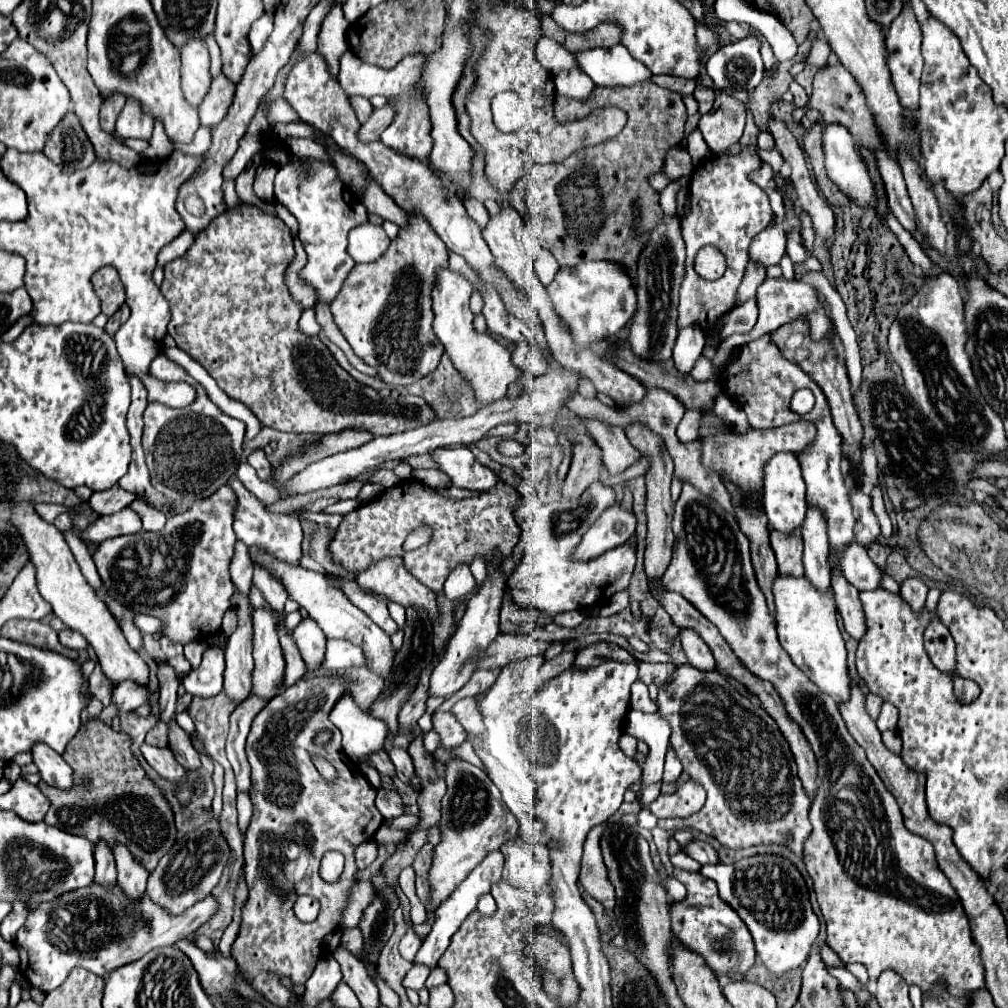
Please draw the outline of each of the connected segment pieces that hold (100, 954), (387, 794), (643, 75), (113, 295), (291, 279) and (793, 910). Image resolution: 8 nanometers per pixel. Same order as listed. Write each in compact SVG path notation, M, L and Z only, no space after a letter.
M94 883L86 889L64 893L64 897L58 897L52 903L42 903L28 915L14 939L20 953L18 969L32 987L44 993L62 985L74 967L84 967L102 977L136 961L152 949L168 947L178 939L188 937L214 917L218 907L218 899L208 895L186 909L182 917L166 917L166 913L146 897L146 905L142 905L142 921L134 921L134 917L130 917L130 909L122 905L122 893L118 893L118 887L114 887L114 893L106 893L106 889L98 889Z
M382 787L376 789L376 807L384 819L400 817L404 813L404 803L402 803L400 795L396 791L388 791Z
M624 45L596 47L576 53L582 71L600 87L630 87L652 77L650 69L634 59Z
M110 265L102 267L92 275L90 281L92 281L96 295L102 301L102 313L108 317L114 315L120 309L120 305L124 303L124 287L120 283L118 271L112 269Z
M298 237L294 239L294 249L296 249L296 255L294 255L294 261L288 265L286 269L286 287L290 291L290 295L294 297L294 301L302 307L302 309L308 309L308 307L314 307L316 303L316 293L314 289L310 289L308 285L304 285L300 279L298 279L298 271L304 267L306 263L306 253L302 249L302 243L298 241Z
M754 855L732 865L704 865L700 873L716 881L720 897L730 903L748 925L756 953L768 971L782 977L802 967L818 937L820 923L810 907L806 883L788 859L778 855Z

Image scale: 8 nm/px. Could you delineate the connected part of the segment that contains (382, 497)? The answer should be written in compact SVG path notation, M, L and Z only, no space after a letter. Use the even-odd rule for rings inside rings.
M406 479L390 489L384 489L378 497L374 497L374 501L364 503L356 511L344 515L328 551L332 561L354 577L366 571L378 559L402 555L404 567L420 583L432 591L440 591L448 573L458 565L472 565L476 557L484 559L486 563L496 557L506 561L512 555L512 549L520 537L520 527L514 519L520 503L520 493L502 479L488 491L458 501L440 495L436 489L418 483L416 479ZM422 525L432 529L432 539L428 545L414 551L402 551L406 537Z

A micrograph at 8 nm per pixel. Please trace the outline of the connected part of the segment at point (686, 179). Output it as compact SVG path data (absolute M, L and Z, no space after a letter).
M684 175L684 177L676 179L674 183L668 183L668 187L660 191L660 205L662 205L662 211L676 215L676 193L678 193L680 189L688 187L688 185L690 185L690 175Z

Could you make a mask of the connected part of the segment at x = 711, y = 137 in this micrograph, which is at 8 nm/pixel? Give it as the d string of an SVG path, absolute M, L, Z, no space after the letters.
M720 91L714 101L714 109L700 117L698 129L702 131L712 153L722 155L742 137L746 121L746 105L734 99L730 93Z

